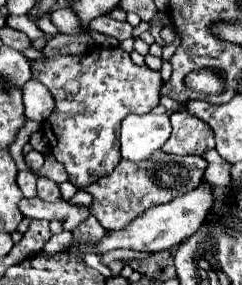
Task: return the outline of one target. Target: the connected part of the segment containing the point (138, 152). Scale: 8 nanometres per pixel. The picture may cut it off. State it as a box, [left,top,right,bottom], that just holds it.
[121,114,171,162]

